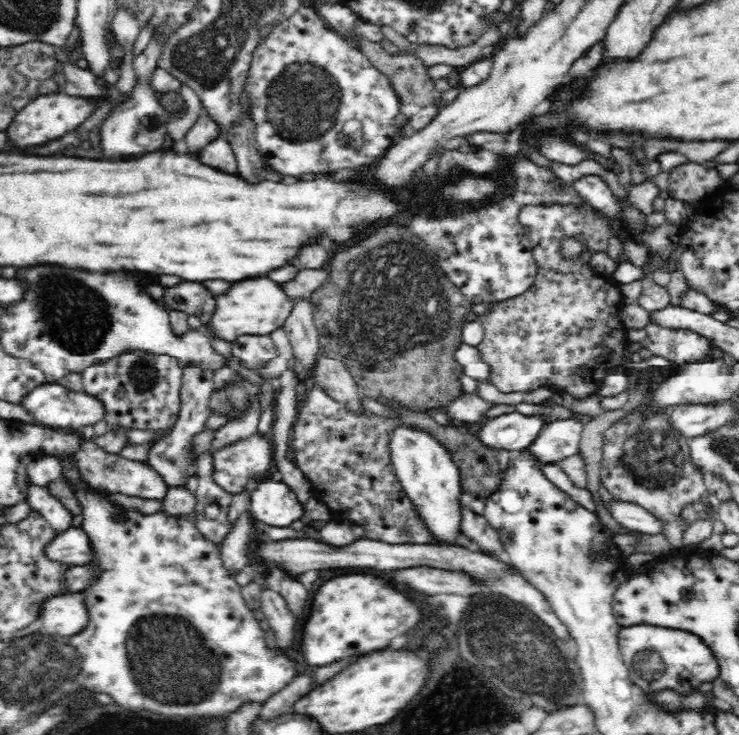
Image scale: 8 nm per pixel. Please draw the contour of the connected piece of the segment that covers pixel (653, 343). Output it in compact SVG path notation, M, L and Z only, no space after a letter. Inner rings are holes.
M650 322L645 328L646 337L639 340L642 350L654 356L663 356L674 364L691 364L706 361L712 356L710 339L689 330L670 330Z

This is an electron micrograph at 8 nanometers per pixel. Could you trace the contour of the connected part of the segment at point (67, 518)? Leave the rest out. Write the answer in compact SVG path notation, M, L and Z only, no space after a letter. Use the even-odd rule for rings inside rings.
M30 483L30 500L26 500L32 509L38 511L48 524L57 532L62 534L70 528L74 528L75 514L64 507L56 497L52 496L47 487Z

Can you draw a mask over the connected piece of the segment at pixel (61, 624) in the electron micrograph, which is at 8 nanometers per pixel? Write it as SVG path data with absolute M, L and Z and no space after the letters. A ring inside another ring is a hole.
M66 592L46 600L37 619L43 624L39 631L63 638L74 636L87 625L89 619L83 594Z

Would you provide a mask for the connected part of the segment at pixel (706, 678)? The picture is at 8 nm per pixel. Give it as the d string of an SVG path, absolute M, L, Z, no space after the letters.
M636 624L620 629L620 652L632 683L646 693L674 691L678 695L692 695L704 684L713 684L720 674L719 662L699 636L661 625Z

